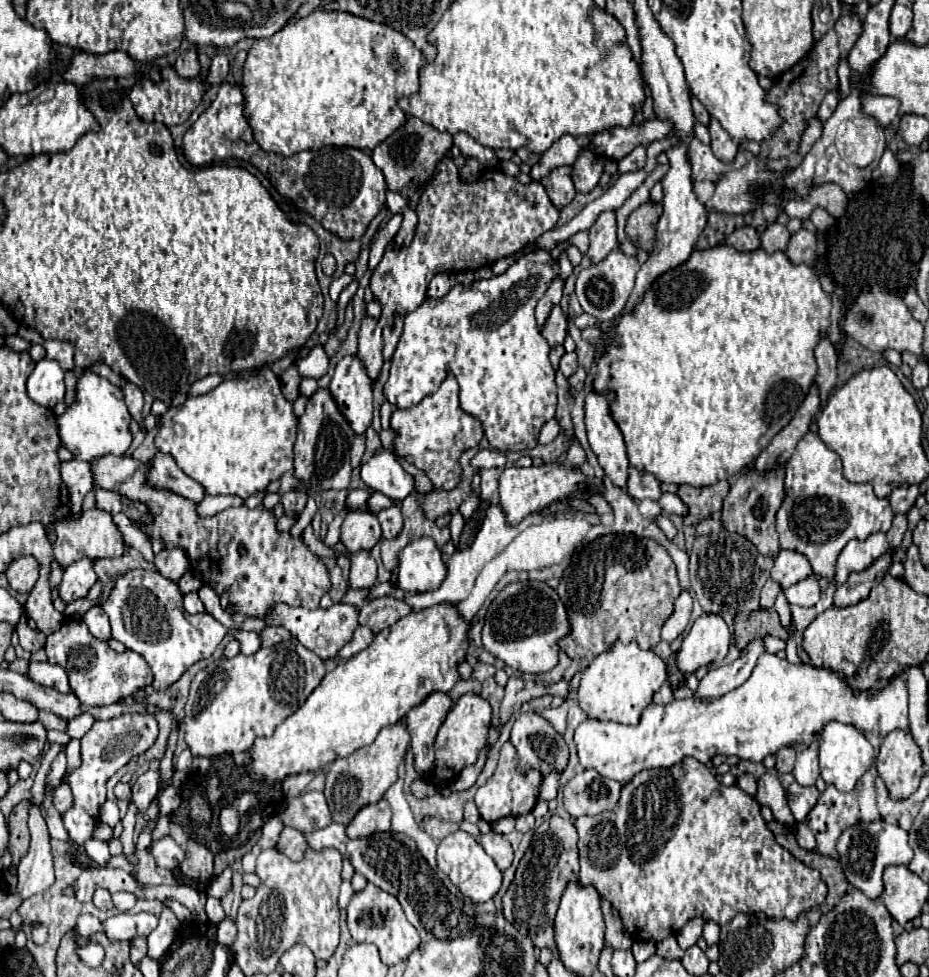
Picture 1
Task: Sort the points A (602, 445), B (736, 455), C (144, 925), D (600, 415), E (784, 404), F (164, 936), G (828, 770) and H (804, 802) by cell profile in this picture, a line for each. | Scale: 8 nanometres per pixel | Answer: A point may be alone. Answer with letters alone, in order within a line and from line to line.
A D
B E
C
F
G
H

